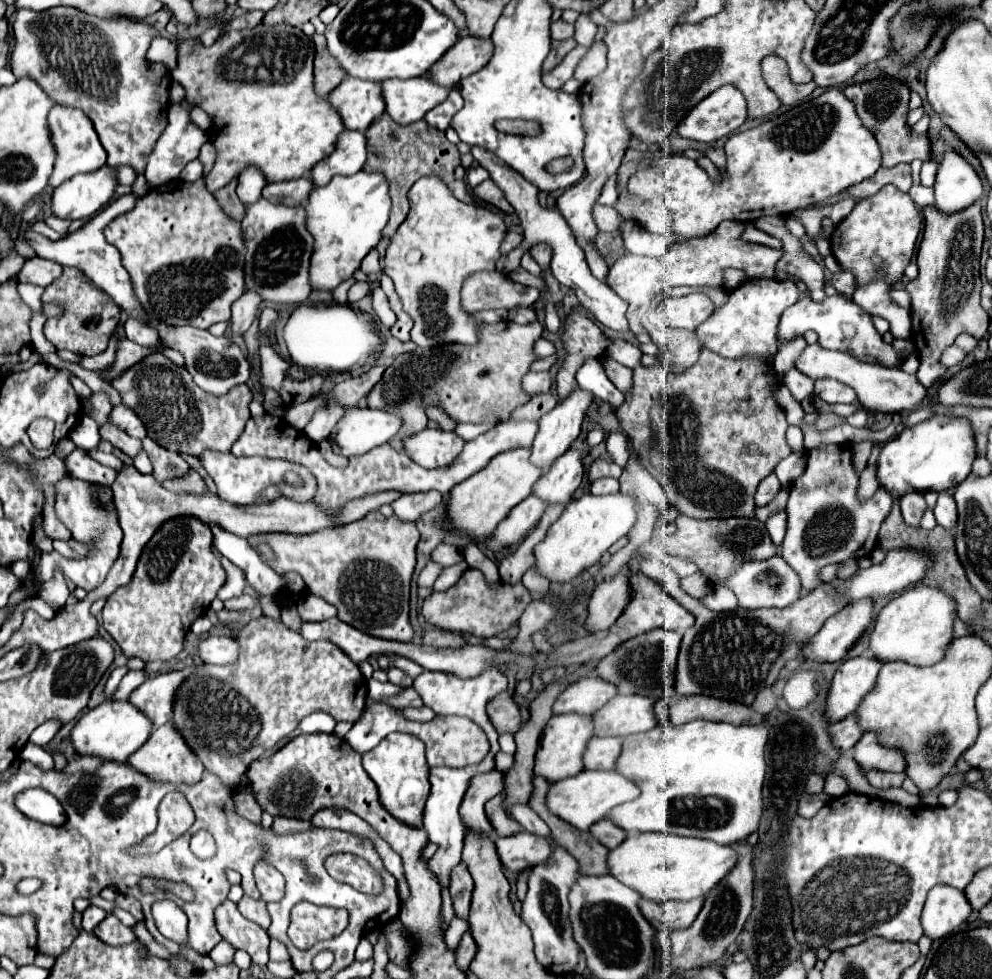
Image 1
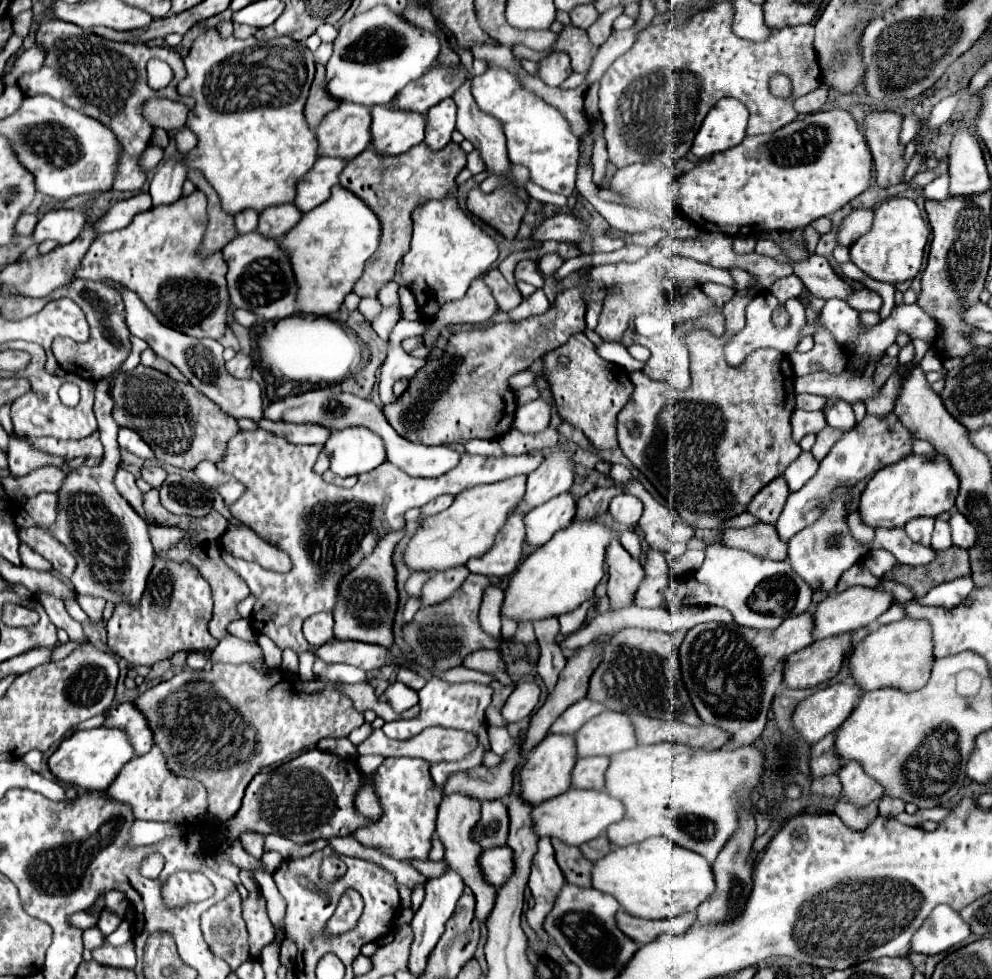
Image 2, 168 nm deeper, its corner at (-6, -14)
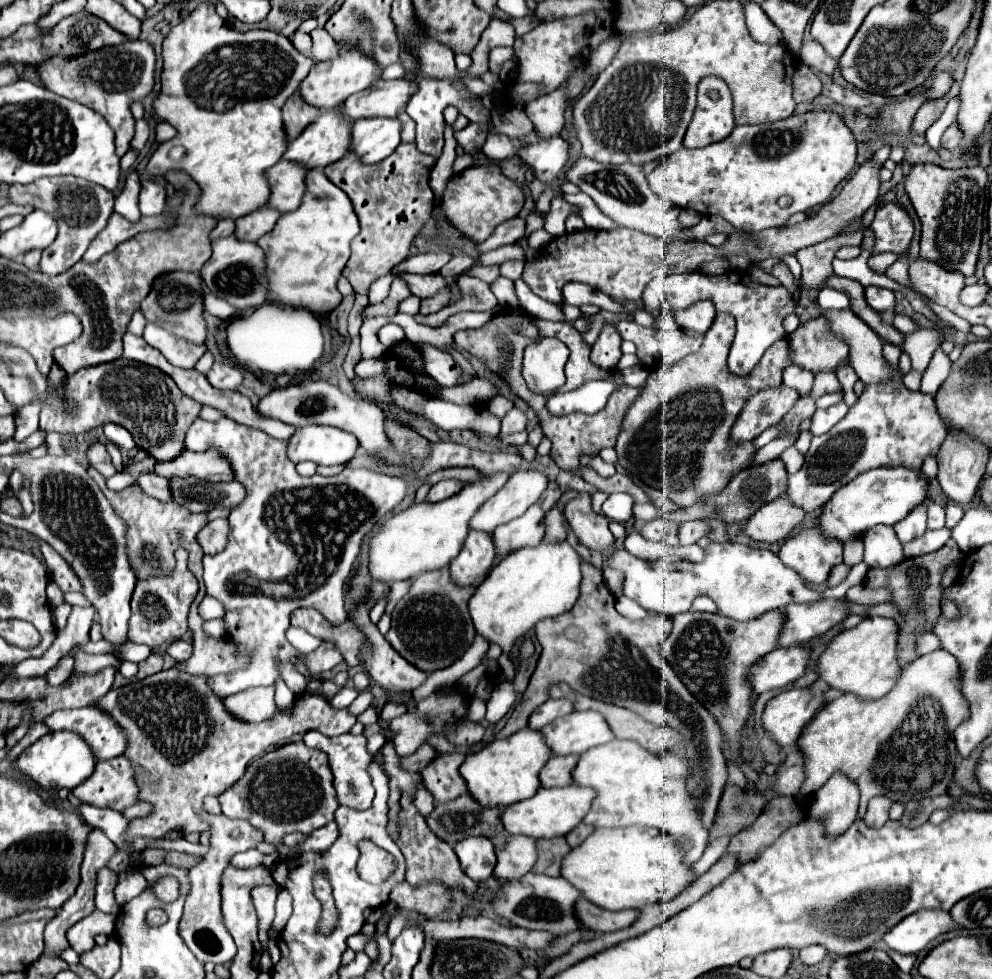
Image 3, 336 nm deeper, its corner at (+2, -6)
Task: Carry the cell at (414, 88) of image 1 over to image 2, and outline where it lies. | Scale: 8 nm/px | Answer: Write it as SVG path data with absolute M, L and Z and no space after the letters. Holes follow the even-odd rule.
M373 106L371 116L371 148L377 154L399 156L423 140L423 114L401 112L387 106Z

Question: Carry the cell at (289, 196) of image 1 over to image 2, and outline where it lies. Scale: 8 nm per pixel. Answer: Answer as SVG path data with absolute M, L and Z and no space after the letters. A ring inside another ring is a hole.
M279 204L259 214L257 232L261 232L261 236L265 238L279 240L297 224L299 218L301 218L301 212L297 210L295 204Z

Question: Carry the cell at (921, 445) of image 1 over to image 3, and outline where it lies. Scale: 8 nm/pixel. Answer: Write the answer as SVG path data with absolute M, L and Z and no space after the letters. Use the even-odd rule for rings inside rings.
M873 468L849 484L845 488L837 490L833 498L825 504L823 514L821 514L821 530L825 536L835 538L845 542L847 538L853 536L863 536L869 528L877 524L893 526L901 518L905 518L913 508L925 502L929 492L929 482L921 470L911 470L911 468Z

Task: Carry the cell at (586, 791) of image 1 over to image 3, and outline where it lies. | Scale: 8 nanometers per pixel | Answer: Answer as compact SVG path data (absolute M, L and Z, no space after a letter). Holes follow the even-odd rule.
M577 784L565 788L539 788L533 798L507 806L501 820L509 834L523 834L537 840L567 836L573 828L577 828L577 824L583 822L585 814L589 812L589 804L593 804L595 796L597 792L593 788L581 788Z

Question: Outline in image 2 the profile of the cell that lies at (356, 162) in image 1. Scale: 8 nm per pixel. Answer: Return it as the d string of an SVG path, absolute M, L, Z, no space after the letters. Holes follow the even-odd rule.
M319 158L313 168L297 182L297 196L293 204L301 212L309 212L315 206L323 204L329 194L331 186L337 184L337 176L341 174L341 168L345 168L345 160L339 158Z

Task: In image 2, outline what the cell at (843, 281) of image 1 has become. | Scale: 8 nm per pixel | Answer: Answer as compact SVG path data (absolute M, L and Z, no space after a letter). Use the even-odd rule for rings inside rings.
M863 288L863 290L857 290L857 292L853 292L853 296L849 296L847 304L849 304L851 308L859 310L859 312L861 312L861 310L879 312L879 310L881 310L881 306L883 306L883 298L881 298L877 292Z

